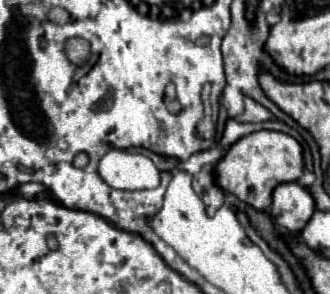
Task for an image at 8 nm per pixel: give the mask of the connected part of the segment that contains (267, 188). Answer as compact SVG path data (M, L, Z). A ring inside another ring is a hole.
M256 131L238 139L214 165L214 183L258 211L270 209L276 185L296 181L300 175L302 147L294 137L280 131Z

